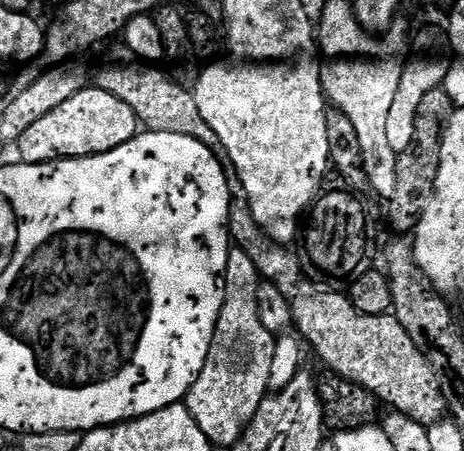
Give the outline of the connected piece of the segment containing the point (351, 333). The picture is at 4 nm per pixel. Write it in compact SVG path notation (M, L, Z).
M140 60L128 61L103 67L95 74L96 89L119 96L119 100L135 112L138 123L146 131L191 136L213 149L223 172L229 175L229 237L236 249L251 256L251 264L255 264L262 279L275 283L279 292L283 292L283 300L287 300L293 313L296 333L308 345L309 342L313 345L314 352L329 365L332 373L368 390L378 403L386 402L390 411L407 416L426 428L442 421L447 414L447 403L439 376L399 320L392 313L379 316L361 314L342 291L328 289L310 280L301 267L300 257L294 251L292 254L286 243L276 242L255 220L243 180L235 174L235 164L231 164L231 156L227 156L227 148L223 148L219 136L215 136L211 124L203 120L203 112L199 112L199 104L195 104L193 90L180 86L156 65Z

